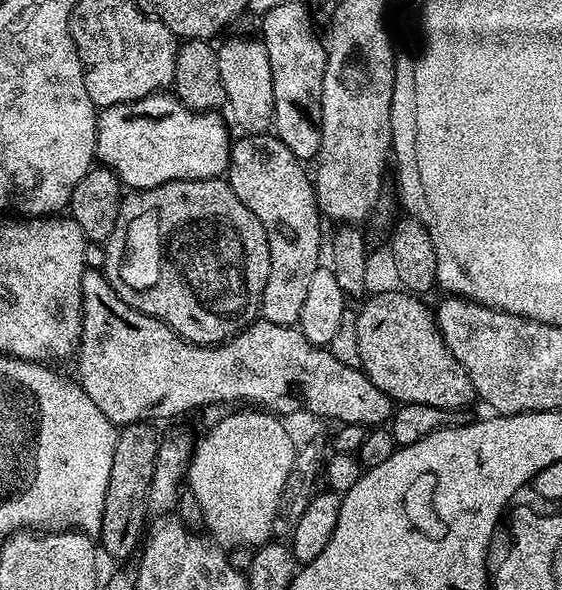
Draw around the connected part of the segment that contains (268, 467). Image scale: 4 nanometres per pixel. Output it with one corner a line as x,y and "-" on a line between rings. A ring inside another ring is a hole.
246,411
250,413
231,412
222,422
205,430
203,441
194,446
194,455
190,458
188,470
188,489
194,492
194,501
198,504
201,520
219,545
252,545
259,547
271,540
274,521
277,520
277,509
285,481
292,477
292,465
296,454
296,445
290,433
281,425
275,414
265,411
-
210,513
230,513
226,521
234,521
230,529
218,529
214,521
218,517
210,517

